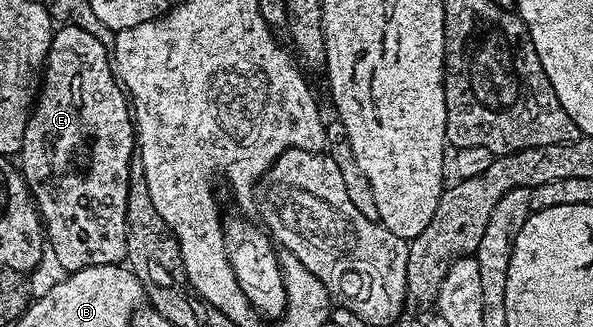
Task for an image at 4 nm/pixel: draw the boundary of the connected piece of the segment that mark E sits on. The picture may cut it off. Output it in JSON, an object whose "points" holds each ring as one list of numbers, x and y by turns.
{"points":[[76,25,58,26,49,46,49,56,45,59,37,102,23,133,19,170,41,213,47,243,68,273,95,265,121,263,125,259,125,214,131,186,129,162,132,159,134,162,135,120,130,100,115,74,110,48,99,41,99,37,91,37,87,29]]}

